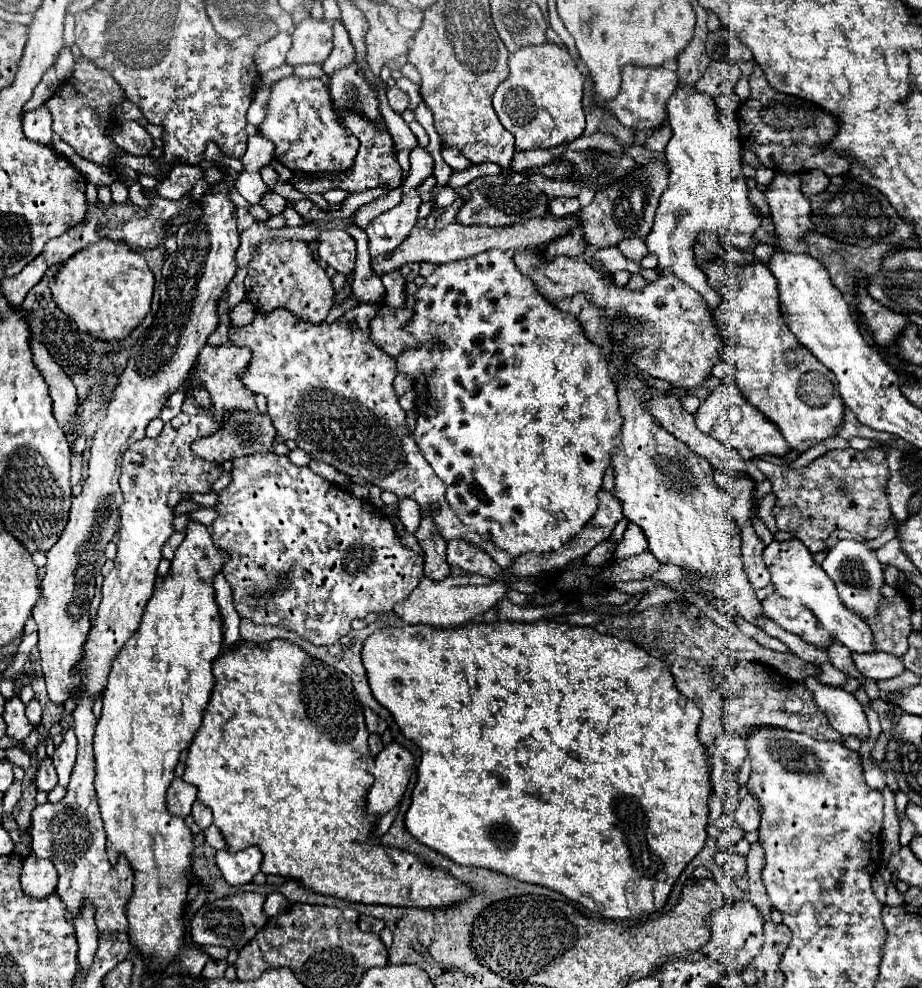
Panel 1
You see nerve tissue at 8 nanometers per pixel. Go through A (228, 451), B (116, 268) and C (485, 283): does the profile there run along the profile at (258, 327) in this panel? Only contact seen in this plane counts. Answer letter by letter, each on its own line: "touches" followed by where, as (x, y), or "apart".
A: touches (271, 423)
B: apart
C: touches (451, 507)

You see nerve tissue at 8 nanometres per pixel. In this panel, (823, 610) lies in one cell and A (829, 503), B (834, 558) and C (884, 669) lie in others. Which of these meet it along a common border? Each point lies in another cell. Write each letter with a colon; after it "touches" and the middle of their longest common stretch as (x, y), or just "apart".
A: touches (804, 545)
B: touches (840, 597)
C: touches (863, 653)

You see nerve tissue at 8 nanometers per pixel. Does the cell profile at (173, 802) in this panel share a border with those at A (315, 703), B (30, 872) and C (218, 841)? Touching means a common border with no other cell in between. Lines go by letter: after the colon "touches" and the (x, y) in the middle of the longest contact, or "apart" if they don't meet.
A: touches (192, 785)
B: apart
C: apart

